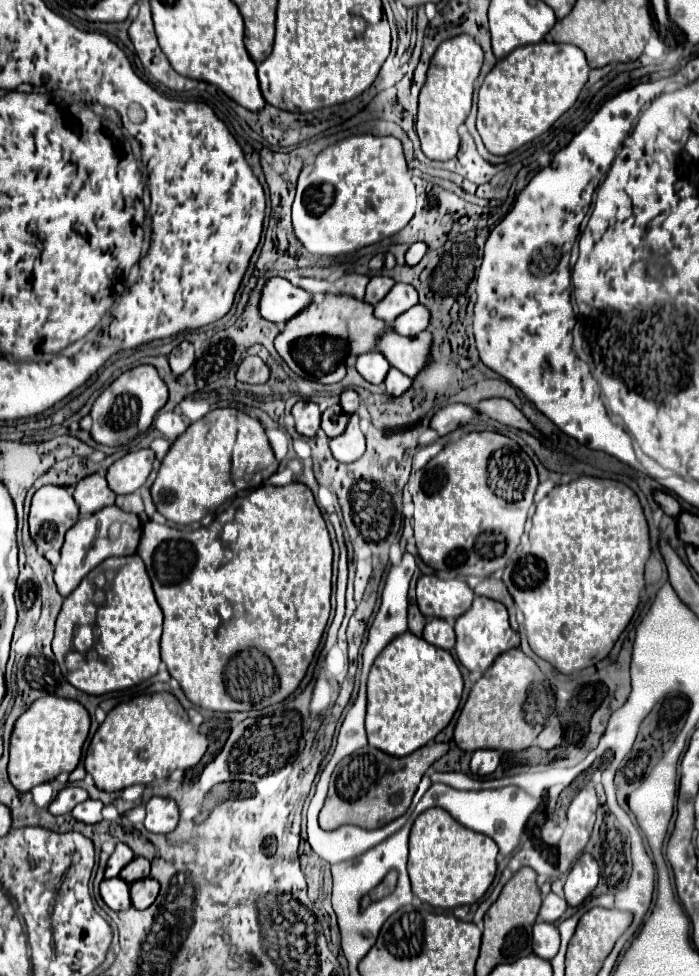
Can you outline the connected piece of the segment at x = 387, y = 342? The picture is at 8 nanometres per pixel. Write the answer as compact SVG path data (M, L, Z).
M394 330L382 332L376 342L376 350L382 352L382 356L400 372L414 378L420 370L420 366L426 364L428 358L428 346L432 342L432 336L428 330L420 332L418 336L400 336Z

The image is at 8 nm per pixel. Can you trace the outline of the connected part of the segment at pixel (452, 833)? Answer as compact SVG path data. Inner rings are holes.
M430 808L422 812L414 824L409 836L409 856L407 870L412 882L413 900L408 906L419 908L419 902L436 906L438 909L454 909L462 904L474 904L484 896L484 892L490 888L494 874L496 874L496 856L498 856L498 846L492 842L488 836L478 834L474 830L464 828L458 824L446 810L440 808Z

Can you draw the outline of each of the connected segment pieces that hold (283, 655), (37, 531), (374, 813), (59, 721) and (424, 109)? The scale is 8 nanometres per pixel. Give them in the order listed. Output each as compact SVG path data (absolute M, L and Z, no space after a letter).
M290 482L288 486L264 484L246 498L234 498L234 502L206 528L184 532L178 528L162 526L156 522L146 522L142 528L142 538L138 546L138 556L144 560L156 600L164 612L164 634L162 634L162 662L168 666L172 678L176 678L186 694L186 698L206 710L234 712L234 710L260 710L282 702L288 698L302 682L314 652L320 644L330 616L330 597L332 591L333 547L324 518L314 502L314 494L306 484Z
M42 486L30 508L30 536L40 550L60 550L64 534L76 524L78 506L64 486Z
M432 742L404 758L394 758L372 746L364 746L354 754L338 762L330 778L330 790L320 812L320 826L324 830L336 830L344 824L356 824L360 828L380 828L402 816L420 784L420 778L440 756L448 752L448 744Z
M44 696L28 706L28 710L16 720L10 736L10 782L20 790L28 792L36 784L56 778L60 772L72 772L82 756L84 740L88 738L90 716L86 708L68 698Z
M460 34L450 40L444 40L436 54L432 56L426 84L420 90L420 104L418 104L418 120L416 132L422 142L422 152L430 160L450 160L458 152L458 126L468 118L474 82L480 74L480 66L484 60L484 52L478 42L468 36Z

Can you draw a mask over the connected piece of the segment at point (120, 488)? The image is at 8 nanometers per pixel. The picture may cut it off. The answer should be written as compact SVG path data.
M150 448L128 452L124 458L116 460L106 474L108 486L114 494L132 494L136 492L152 472L154 452Z

